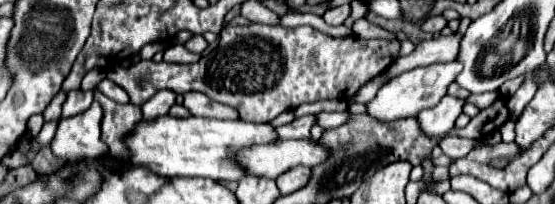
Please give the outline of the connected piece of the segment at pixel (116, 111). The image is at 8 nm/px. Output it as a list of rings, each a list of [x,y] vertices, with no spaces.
[[[95,89],[95,99],[101,101],[101,107],[105,111],[101,131],[103,131],[103,141],[109,145],[109,155],[121,159],[125,155],[125,141],[123,141],[125,133],[129,133],[129,129],[133,129],[137,121],[143,121],[141,107],[135,107],[131,103],[127,105],[115,103],[105,95],[101,95],[97,89]]]

